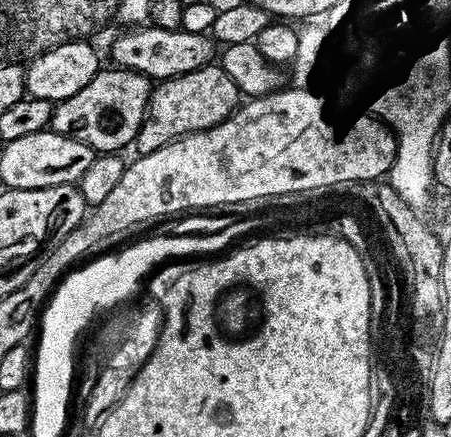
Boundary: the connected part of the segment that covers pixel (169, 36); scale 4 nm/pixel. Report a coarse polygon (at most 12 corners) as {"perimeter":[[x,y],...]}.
{"perimeter":[[136,26],[111,63],[153,82],[217,59],[211,35]]}

